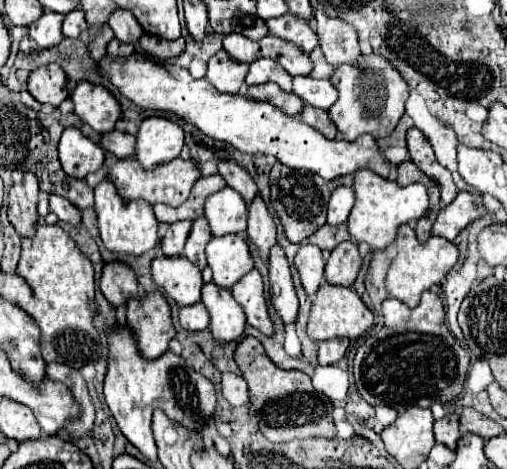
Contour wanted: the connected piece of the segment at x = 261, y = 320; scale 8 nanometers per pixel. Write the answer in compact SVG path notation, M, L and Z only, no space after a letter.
M256 268L250 270L242 280L238 280L232 286L232 296L244 308L246 320L250 326L258 328L266 336L274 334L274 322L268 314L268 306L266 306L266 298L264 298L262 276Z

